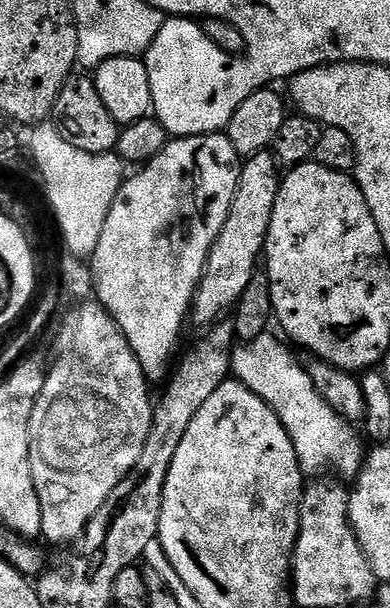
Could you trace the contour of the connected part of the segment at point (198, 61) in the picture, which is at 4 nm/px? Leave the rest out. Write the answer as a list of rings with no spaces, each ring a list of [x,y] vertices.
[[[193,18],[166,19],[165,24],[159,30],[159,34],[155,38],[155,42],[151,42],[149,51],[145,53],[143,59],[147,66],[147,74],[151,74],[151,98],[153,99],[152,115],[164,126],[166,133],[173,138],[220,133],[222,130],[228,129],[229,123],[231,122],[231,114],[235,114],[235,110],[239,110],[241,103],[243,103],[246,98],[251,98],[251,94],[255,94],[255,90],[272,85],[275,80],[274,76],[272,76],[260,62],[254,61],[253,55],[250,54],[250,52],[246,51],[244,54],[233,55],[224,52],[219,46],[215,46],[215,42],[211,42],[211,38],[207,38],[204,27]]]

